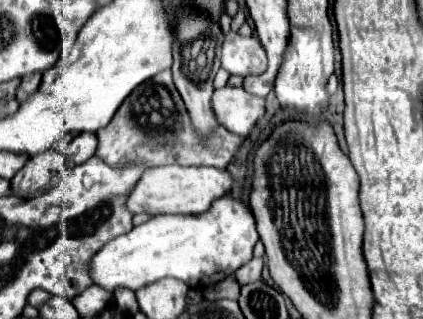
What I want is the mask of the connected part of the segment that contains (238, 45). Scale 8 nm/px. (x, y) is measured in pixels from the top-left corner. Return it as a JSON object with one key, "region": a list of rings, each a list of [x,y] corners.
{"region":[[[230,31],[222,43],[222,67],[230,75],[256,75],[264,73],[268,59],[264,59],[264,47],[258,37],[244,37],[236,31]]]}

